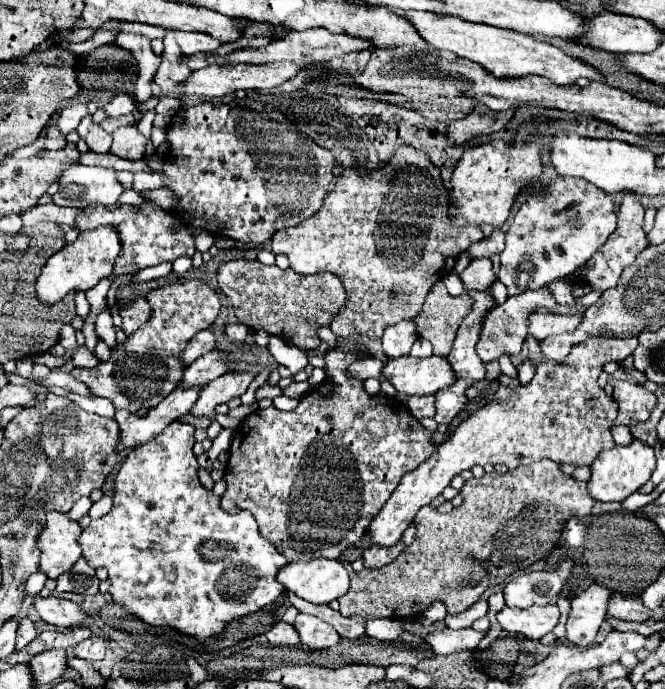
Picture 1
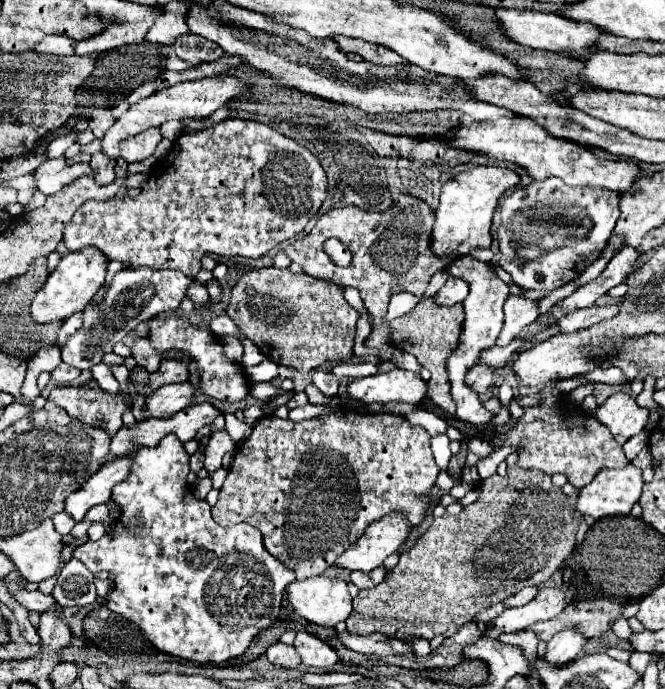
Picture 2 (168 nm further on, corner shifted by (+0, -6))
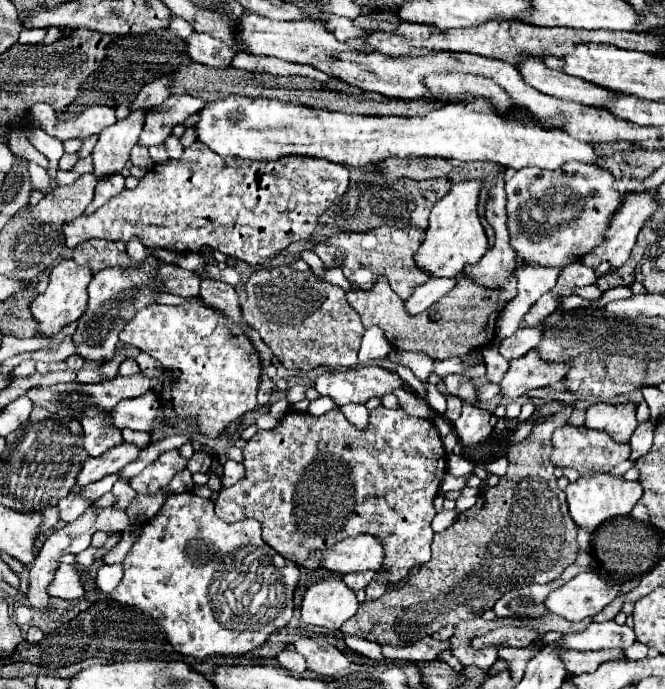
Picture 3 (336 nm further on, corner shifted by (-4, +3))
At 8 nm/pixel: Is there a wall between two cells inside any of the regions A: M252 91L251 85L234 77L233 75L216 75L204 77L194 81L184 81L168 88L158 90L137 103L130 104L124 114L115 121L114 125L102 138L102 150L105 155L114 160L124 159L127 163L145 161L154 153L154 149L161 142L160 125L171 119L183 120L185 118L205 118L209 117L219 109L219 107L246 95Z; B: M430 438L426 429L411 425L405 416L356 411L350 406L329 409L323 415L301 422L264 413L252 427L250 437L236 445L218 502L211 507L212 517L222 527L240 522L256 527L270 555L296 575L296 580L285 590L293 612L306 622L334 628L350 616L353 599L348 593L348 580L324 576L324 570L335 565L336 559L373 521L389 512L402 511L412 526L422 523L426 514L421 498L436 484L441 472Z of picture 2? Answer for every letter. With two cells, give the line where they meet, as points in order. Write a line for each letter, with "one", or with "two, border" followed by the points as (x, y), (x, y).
A: two, border (159, 128), (150, 127), (125, 138), (118, 145), (120, 157)
B: two, border (323, 574), (315, 574), (296, 580)

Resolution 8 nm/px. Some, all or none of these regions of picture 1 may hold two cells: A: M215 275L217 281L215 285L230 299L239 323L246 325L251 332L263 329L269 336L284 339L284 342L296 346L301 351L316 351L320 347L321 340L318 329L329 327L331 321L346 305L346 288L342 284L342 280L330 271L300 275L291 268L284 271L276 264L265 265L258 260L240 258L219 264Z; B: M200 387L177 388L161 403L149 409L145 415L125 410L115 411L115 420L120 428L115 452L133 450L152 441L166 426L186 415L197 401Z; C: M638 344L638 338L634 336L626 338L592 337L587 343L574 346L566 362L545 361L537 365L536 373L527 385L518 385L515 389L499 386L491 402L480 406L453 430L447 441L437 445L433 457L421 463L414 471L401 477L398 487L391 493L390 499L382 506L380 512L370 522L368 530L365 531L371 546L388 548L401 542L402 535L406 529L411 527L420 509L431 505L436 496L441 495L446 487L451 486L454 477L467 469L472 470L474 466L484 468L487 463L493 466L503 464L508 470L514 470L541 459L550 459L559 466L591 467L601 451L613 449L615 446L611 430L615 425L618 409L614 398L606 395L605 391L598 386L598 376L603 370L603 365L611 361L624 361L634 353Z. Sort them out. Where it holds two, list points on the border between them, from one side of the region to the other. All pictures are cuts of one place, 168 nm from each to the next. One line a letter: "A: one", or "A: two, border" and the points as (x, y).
A: one
B: one
C: one

